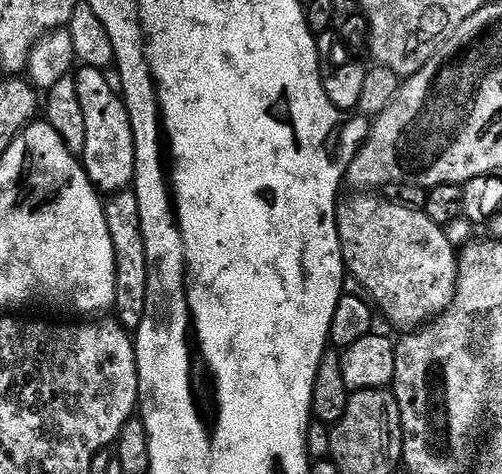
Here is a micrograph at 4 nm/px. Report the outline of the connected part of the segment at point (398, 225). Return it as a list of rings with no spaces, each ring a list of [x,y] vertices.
[[[373,192],[353,196],[346,206],[344,203],[340,207],[341,244],[347,248],[352,277],[354,274],[365,285],[364,293],[376,303],[379,310],[381,305],[382,312],[399,329],[413,332],[440,319],[456,303],[459,254],[456,249],[453,251],[453,242],[445,235],[444,228],[435,219],[428,218],[425,210],[414,210],[412,205],[400,206],[397,202],[377,197],[381,196]]]

